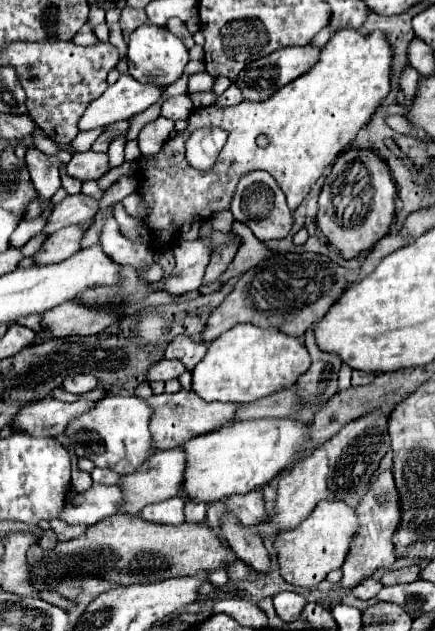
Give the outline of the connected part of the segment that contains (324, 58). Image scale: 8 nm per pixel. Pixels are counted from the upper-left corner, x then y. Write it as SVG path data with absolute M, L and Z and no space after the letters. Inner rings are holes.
M337 31L327 45L321 47L317 63L267 101L255 105L241 101L227 109L211 105L193 111L189 127L169 139L163 149L155 157L149 157L141 167L141 177L145 175L141 197L151 207L145 217L147 227L155 231L159 243L165 247L173 245L183 221L193 217L207 219L211 213L229 209L237 179L255 169L267 171L283 189L289 209L295 209L327 165L331 165L345 145L355 139L359 129L369 123L371 115L389 95L391 63L393 47L385 33L373 31L371 35L361 35L359 31ZM213 125L225 125L225 131L229 133L223 153L213 169L193 169L185 159L185 143L195 129ZM261 133L269 139L267 147L255 143Z

